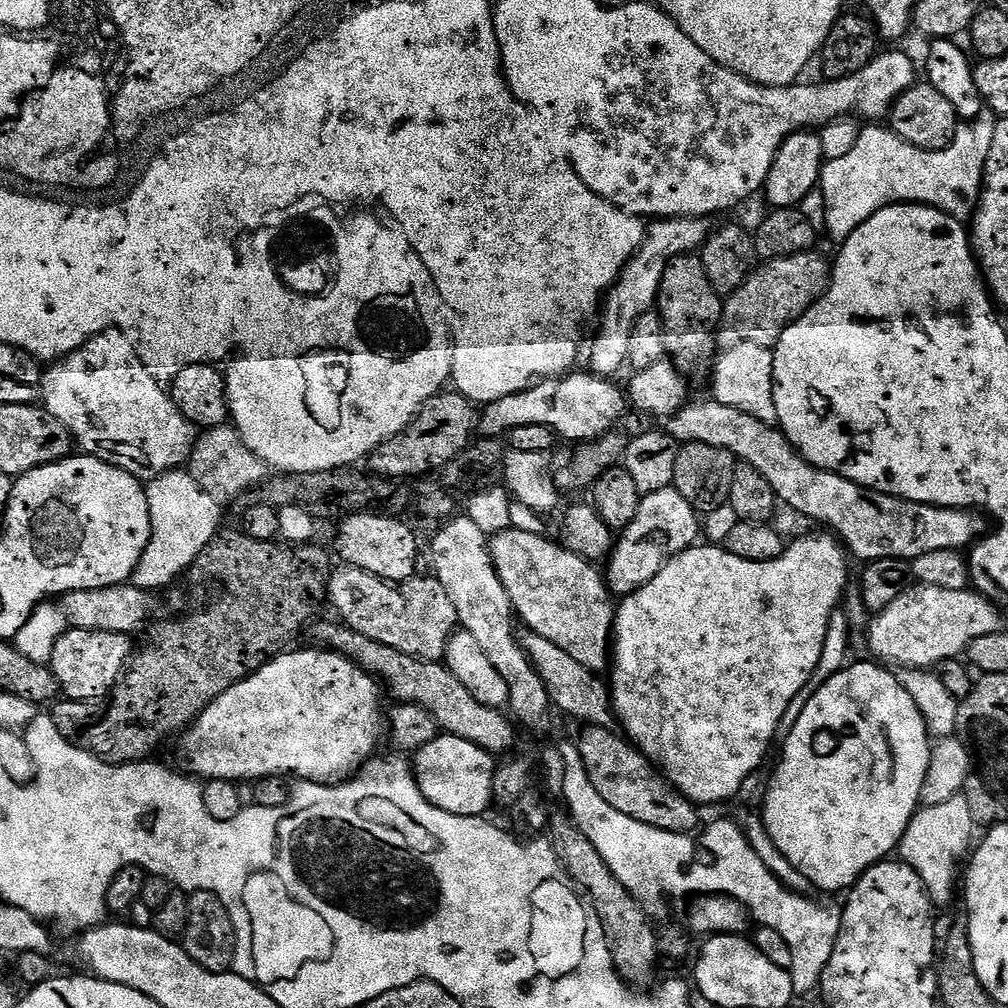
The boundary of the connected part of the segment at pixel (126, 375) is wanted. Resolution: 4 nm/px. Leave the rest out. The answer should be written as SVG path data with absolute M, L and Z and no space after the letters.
M89 338L78 350L67 353L52 369L44 372L43 407L48 409L66 430L70 430L73 441L80 444L85 453L96 456L107 464L126 470L137 480L156 480L162 474L183 469L192 457L198 435L194 425L183 416L175 404L169 389L153 378L150 370L138 358L134 346L123 338L96 340Z

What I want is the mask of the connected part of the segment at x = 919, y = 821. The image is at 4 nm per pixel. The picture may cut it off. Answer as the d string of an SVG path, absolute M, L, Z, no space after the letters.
M961 794L950 798L950 802L942 802L942 806L921 807L916 815L912 817L906 834L900 839L898 849L899 859L903 861L903 863L910 865L918 874L918 878L922 878L922 882L933 905L940 906L940 904L950 903L952 900L952 891L954 891L955 888L957 891L958 872L956 876L956 867L959 866L960 859L962 859L962 864L966 853L969 851L970 845L973 843L972 828L974 829L974 821L970 814L970 802L967 796Z

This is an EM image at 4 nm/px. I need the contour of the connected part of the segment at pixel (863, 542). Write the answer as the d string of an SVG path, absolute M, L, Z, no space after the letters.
M711 398L705 400L705 404L686 403L667 421L666 431L681 445L718 446L732 453L737 461L754 466L754 470L758 470L758 474L770 482L777 501L783 507L785 504L800 516L809 516L820 524L829 524L833 528L829 529L839 537L843 547L853 557L856 555L860 562L895 556L911 562L934 550L964 550L984 528L979 520L981 517L975 511L938 508L934 504L904 500L901 496L888 496L884 492L858 486L833 472L816 468L800 456L779 427L758 422L758 418L750 418L750 414L734 410L734 406L719 404Z

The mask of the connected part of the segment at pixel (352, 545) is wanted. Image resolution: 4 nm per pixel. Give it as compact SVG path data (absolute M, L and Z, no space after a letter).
M379 511L354 512L339 521L336 532L336 552L350 568L361 568L383 580L400 584L417 575L416 563L420 560L420 544L408 524L392 516L379 516Z

